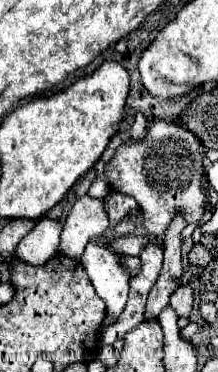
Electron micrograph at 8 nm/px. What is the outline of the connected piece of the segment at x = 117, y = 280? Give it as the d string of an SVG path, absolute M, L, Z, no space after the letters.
M90 241L80 263L84 265L98 297L106 301L106 313L118 319L126 305L132 279L128 269L122 265L122 253L110 249L106 243Z

